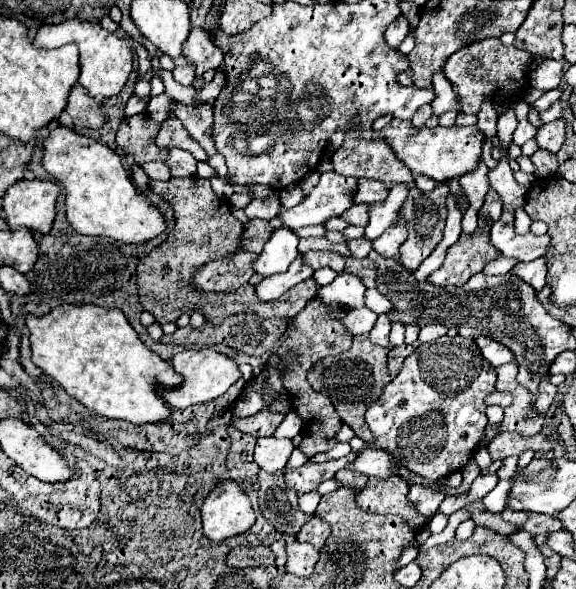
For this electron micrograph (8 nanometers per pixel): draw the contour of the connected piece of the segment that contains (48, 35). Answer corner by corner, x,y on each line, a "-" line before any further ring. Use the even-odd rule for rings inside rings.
67,20
61,24
43,24
37,30
33,42
39,48
57,48
67,42
77,44
79,68
81,68
79,84
83,84
83,88
87,90
87,94
91,94
91,98
95,98
95,102
103,102
105,98
119,94
133,68
133,50
131,50
129,40
123,40
123,38
107,32
105,28
99,26
99,22

